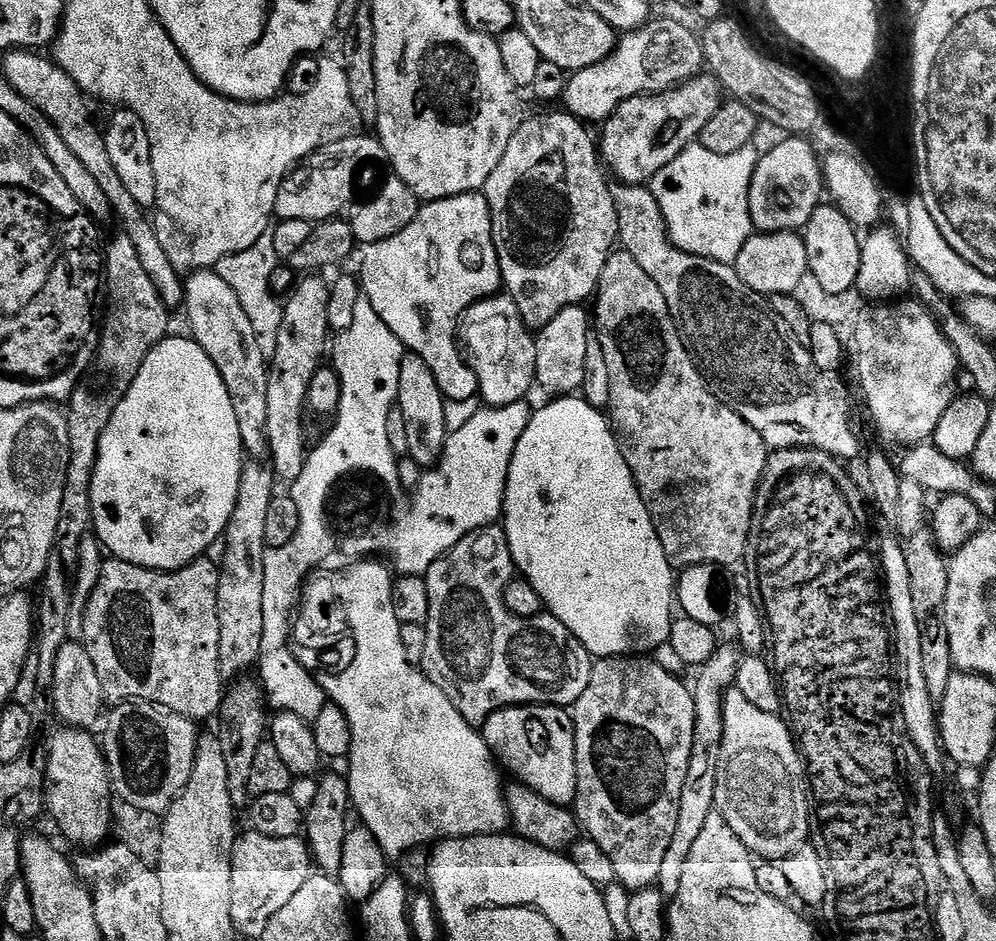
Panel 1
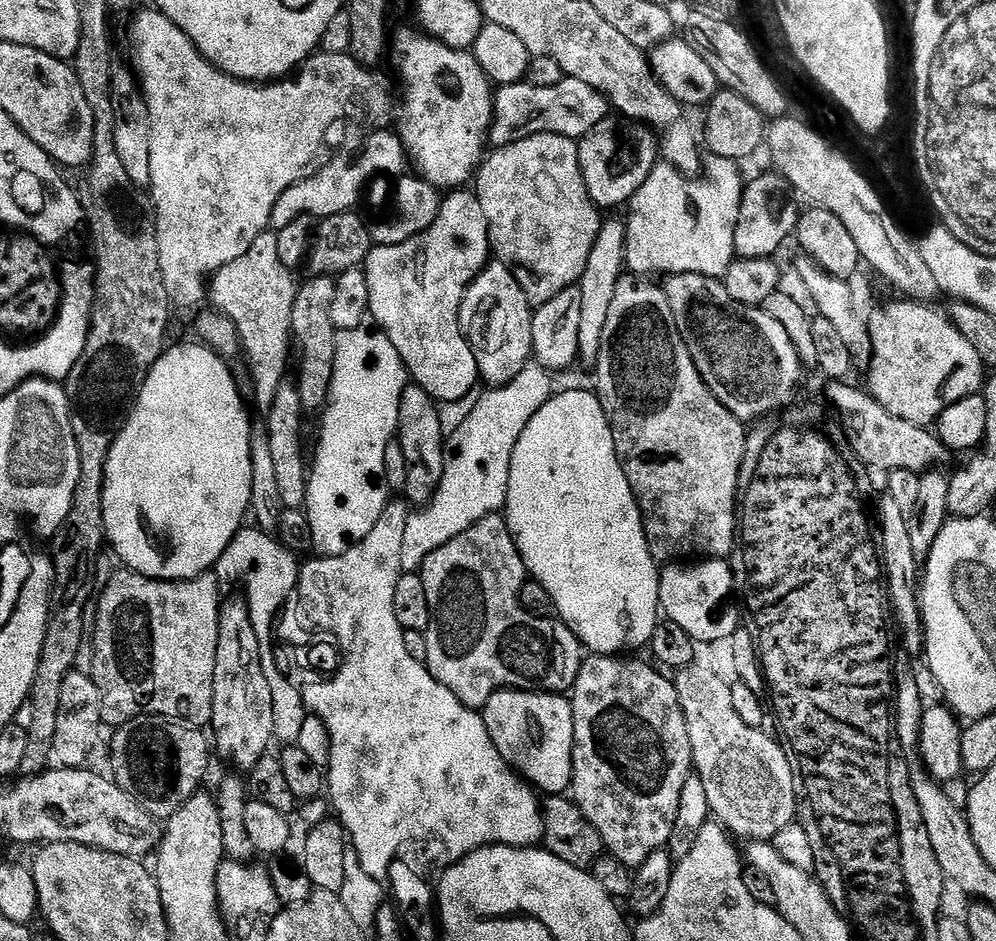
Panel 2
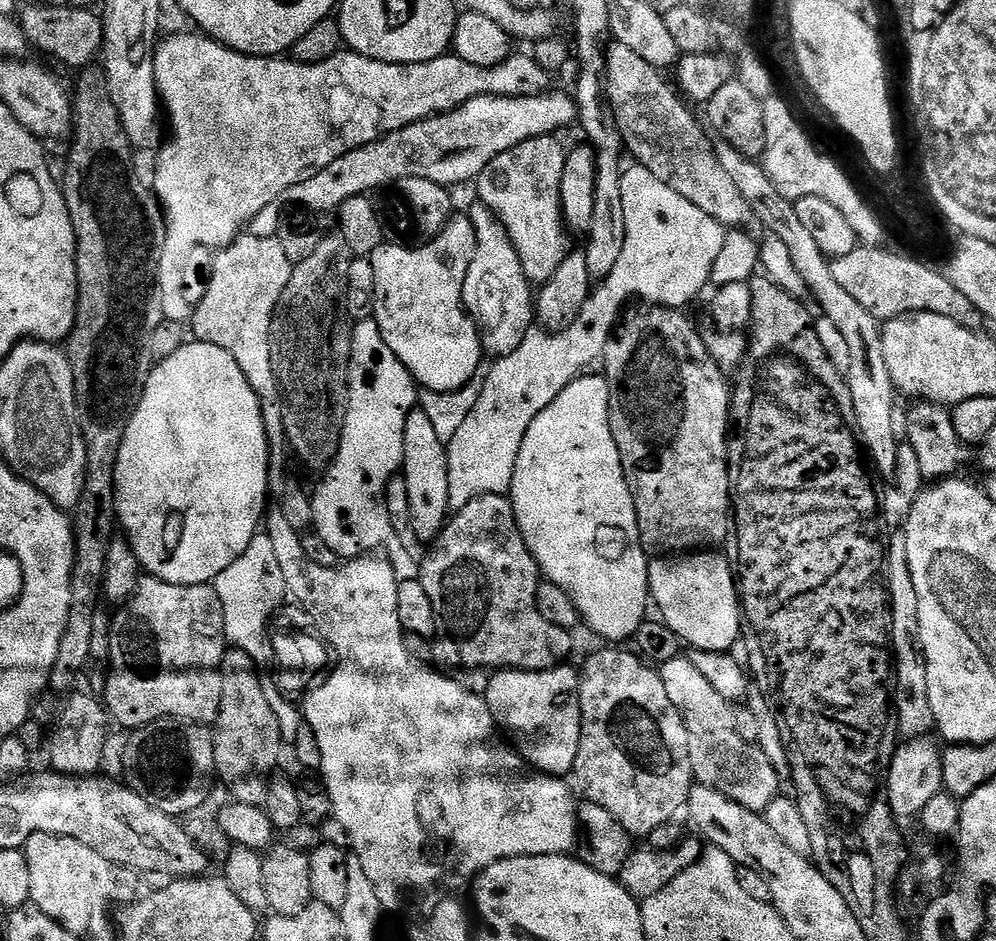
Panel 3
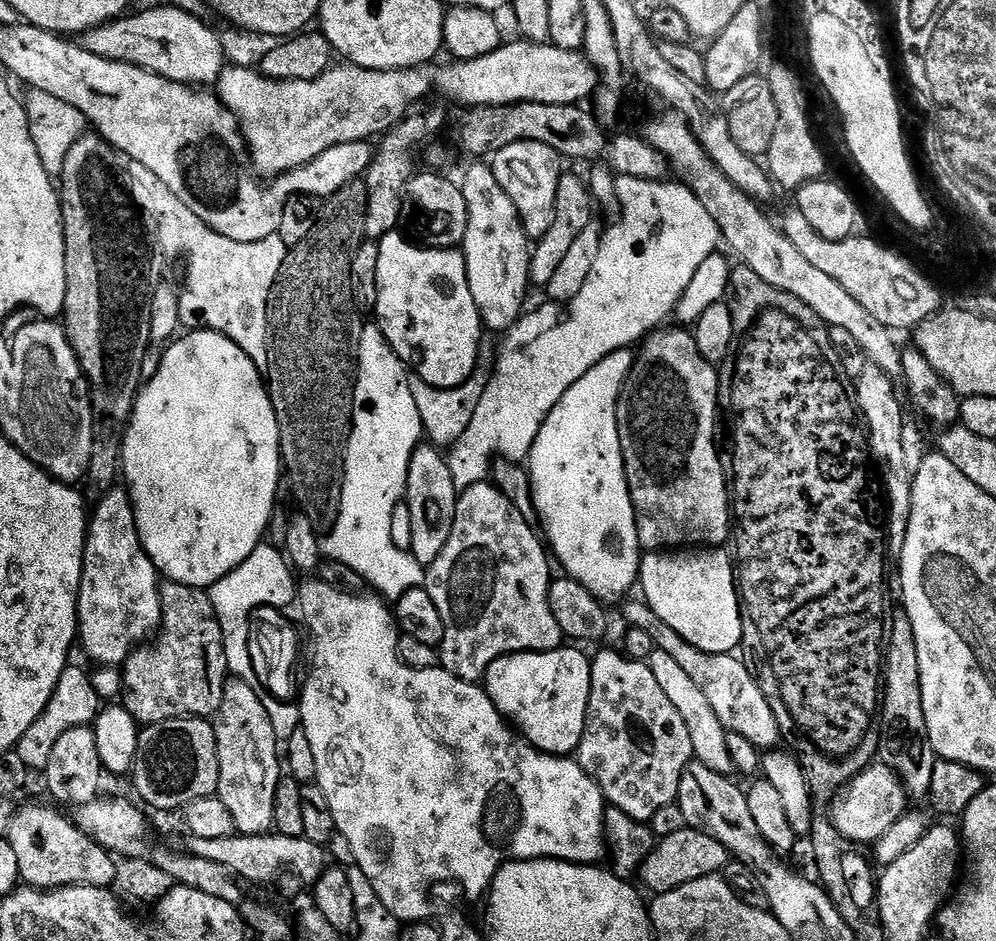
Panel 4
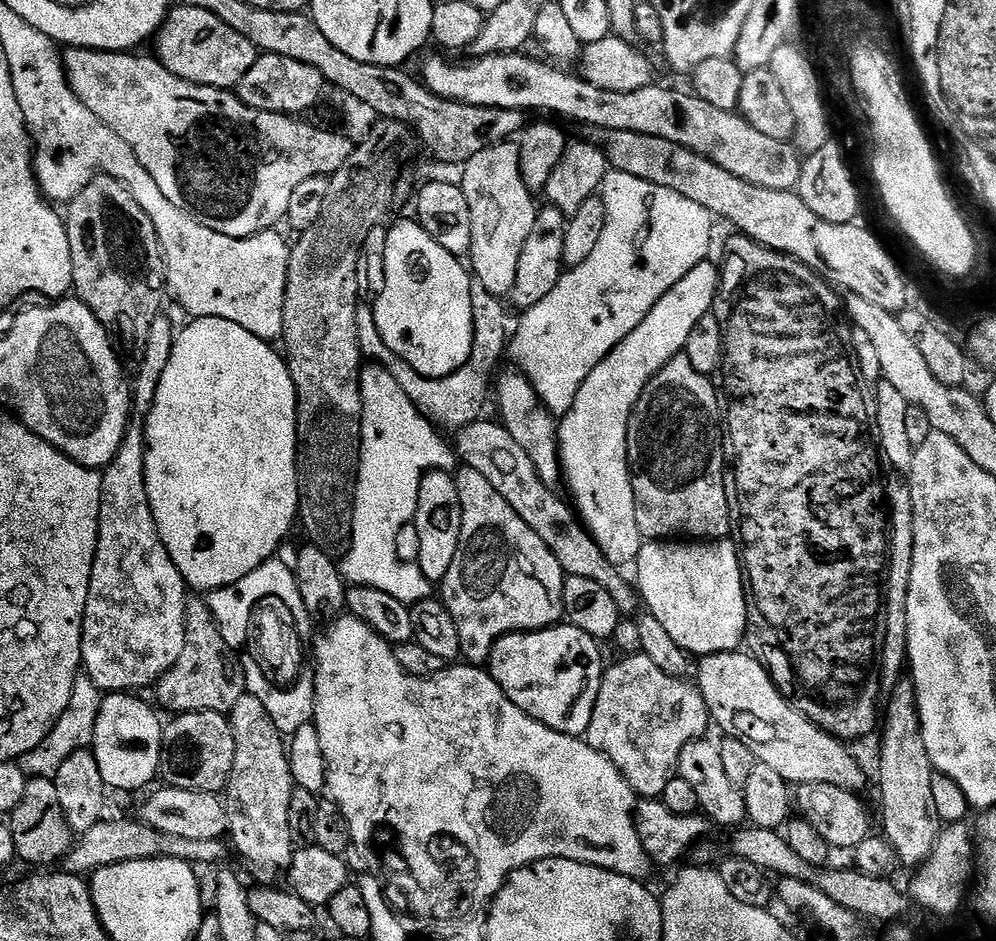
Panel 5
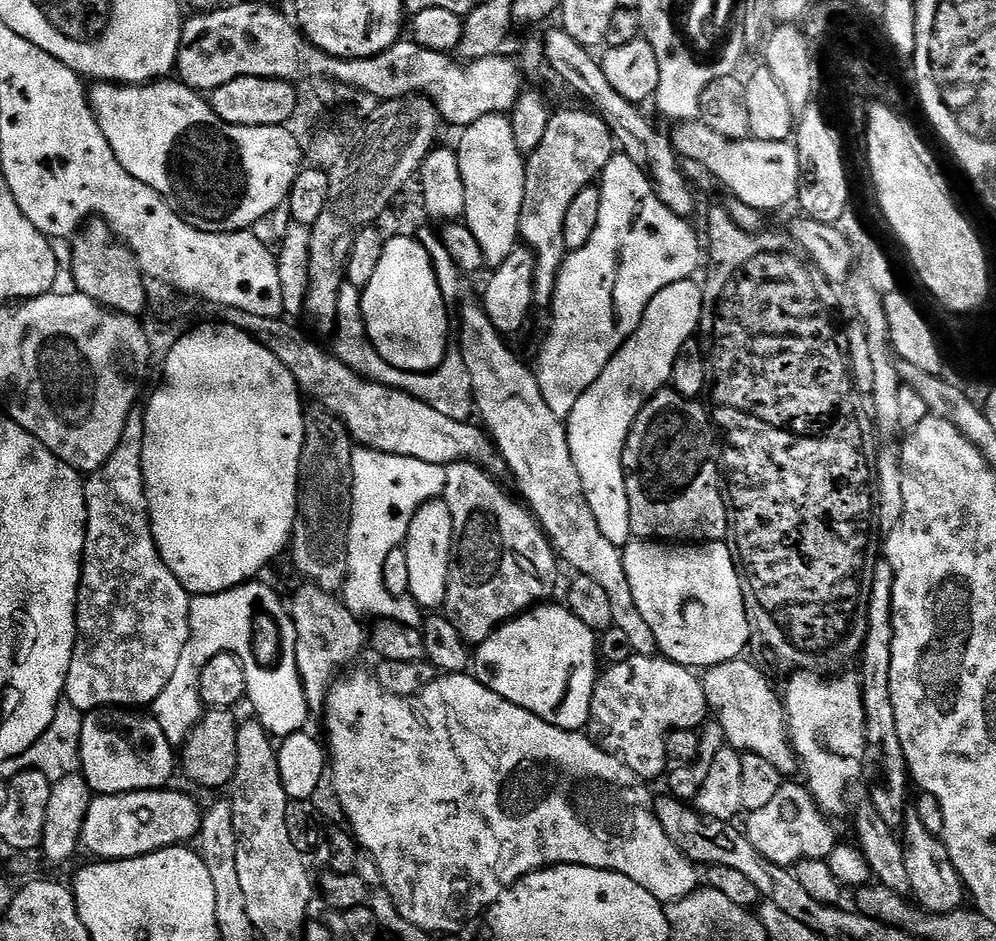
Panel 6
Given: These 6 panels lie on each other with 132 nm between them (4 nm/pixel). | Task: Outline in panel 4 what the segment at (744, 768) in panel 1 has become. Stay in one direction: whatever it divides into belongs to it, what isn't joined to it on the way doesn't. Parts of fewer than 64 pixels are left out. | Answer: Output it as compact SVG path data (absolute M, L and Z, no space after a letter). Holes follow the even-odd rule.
M659 650L653 651L650 657L650 667L654 678L658 678L658 686L662 686L666 698L674 702L674 710L682 714L682 722L686 722L686 730L690 730L693 757L710 770L728 776L733 771L733 766L726 746L726 729L720 725L718 714L714 714L710 702L706 702L706 694L698 690L694 678L690 678L690 674L686 674L686 670L682 670L682 666L678 666L678 662L670 658L670 654Z

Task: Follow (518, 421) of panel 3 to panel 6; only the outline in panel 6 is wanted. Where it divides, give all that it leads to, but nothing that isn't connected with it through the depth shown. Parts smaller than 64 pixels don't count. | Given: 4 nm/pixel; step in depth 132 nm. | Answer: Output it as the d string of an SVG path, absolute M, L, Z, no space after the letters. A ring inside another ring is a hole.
M613 154L610 162L598 177L598 187L602 198L602 206L598 210L598 226L594 226L594 234L590 234L590 242L586 242L586 246L569 251L565 255L564 264L560 268L560 273L556 279L556 290L552 295L550 305L552 321L548 324L548 333L544 336L544 345L540 348L540 357L537 358L536 364L534 363L536 380L539 382L542 394L546 398L546 406L550 406L550 410L554 410L554 414L561 418L567 418L570 415L574 410L574 402L578 402L578 398L582 398L582 394L586 394L586 390L590 386L594 386L598 374L602 374L602 370L606 370L610 358L614 358L617 350L632 337L634 330L642 322L646 306L650 306L654 294L658 294L658 290L662 290L674 282L693 279L697 275L695 272L700 268L700 256L702 260L701 237L700 240L696 237L695 230L688 225L689 221L685 217L679 216L674 210L670 210L664 205L662 198L658 198L656 187L652 185L652 181L648 179L648 176L637 164L630 162L628 156Z

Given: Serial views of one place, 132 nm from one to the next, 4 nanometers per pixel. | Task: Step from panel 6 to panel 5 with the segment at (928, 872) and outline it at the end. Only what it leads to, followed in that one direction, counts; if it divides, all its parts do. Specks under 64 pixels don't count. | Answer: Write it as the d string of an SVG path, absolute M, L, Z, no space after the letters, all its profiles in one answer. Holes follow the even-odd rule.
M896 696L888 704L888 713L883 713L882 724L884 720L884 729L880 732L880 753L876 756L876 776L874 772L874 780L880 783L880 820L884 823L884 832L882 832L883 839L887 843L887 847L891 849L892 852L896 851L896 856L904 864L912 864L912 866L919 865L921 861L924 860L925 856L928 855L928 852L931 850L933 841L936 839L938 833L938 824L935 819L930 815L932 812L932 778L934 775L934 769L931 762L928 760L928 755L924 753L924 743L920 737L920 722L916 718L916 710L911 699L908 700L904 696Z

